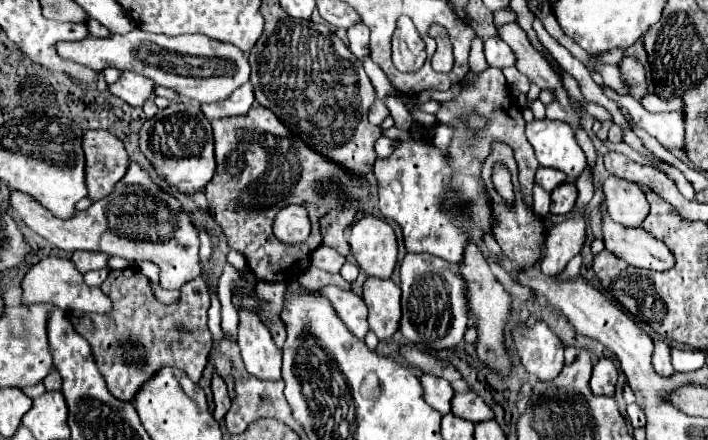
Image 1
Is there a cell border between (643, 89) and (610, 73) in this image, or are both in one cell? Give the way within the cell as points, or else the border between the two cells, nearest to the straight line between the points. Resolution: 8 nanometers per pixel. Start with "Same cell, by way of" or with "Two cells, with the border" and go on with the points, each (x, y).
Two cells, with the border (618, 64), (620, 72), (622, 73), (624, 88), (627, 88), (628, 94)

